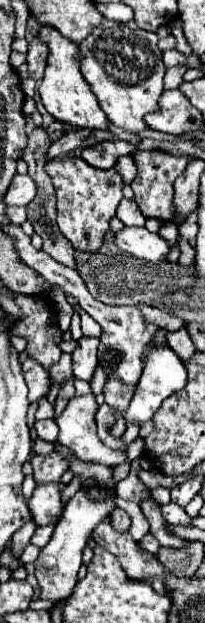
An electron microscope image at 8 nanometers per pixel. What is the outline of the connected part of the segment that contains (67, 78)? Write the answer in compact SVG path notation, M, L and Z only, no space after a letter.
M41 27L39 37L47 43L49 47L49 63L45 69L45 77L41 81L39 87L39 95L41 95L41 103L47 109L49 115L53 115L53 119L69 123L73 127L91 127L91 129L107 129L107 117L101 111L91 87L87 87L87 81L81 77L79 71L79 63L75 61L75 53L77 53L77 43L69 41L67 37L63 37L59 31L55 31L53 27Z

